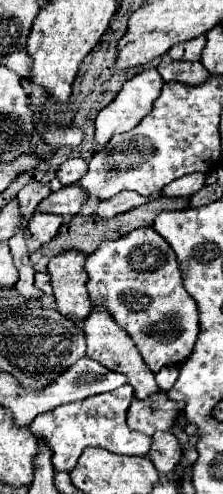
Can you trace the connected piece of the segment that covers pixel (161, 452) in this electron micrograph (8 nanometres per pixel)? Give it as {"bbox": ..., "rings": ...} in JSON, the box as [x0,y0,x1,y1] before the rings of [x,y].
{"bbox":[147,432,183,474],"rings":[[[155,432],[153,434],[151,452],[147,456],[161,474],[173,472],[181,460],[181,454],[183,454],[183,450],[179,446],[177,436],[173,436],[173,432]]]}

